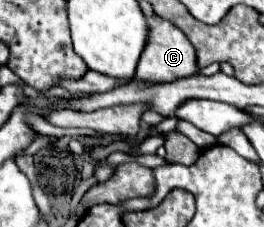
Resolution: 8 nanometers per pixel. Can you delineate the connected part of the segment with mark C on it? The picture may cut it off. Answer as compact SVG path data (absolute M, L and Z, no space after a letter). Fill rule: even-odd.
M146 16L148 22L148 46L144 46L144 54L140 56L136 78L144 82L174 82L178 78L194 76L198 72L196 66L196 52L190 40L178 30L172 22L160 18L160 16Z

